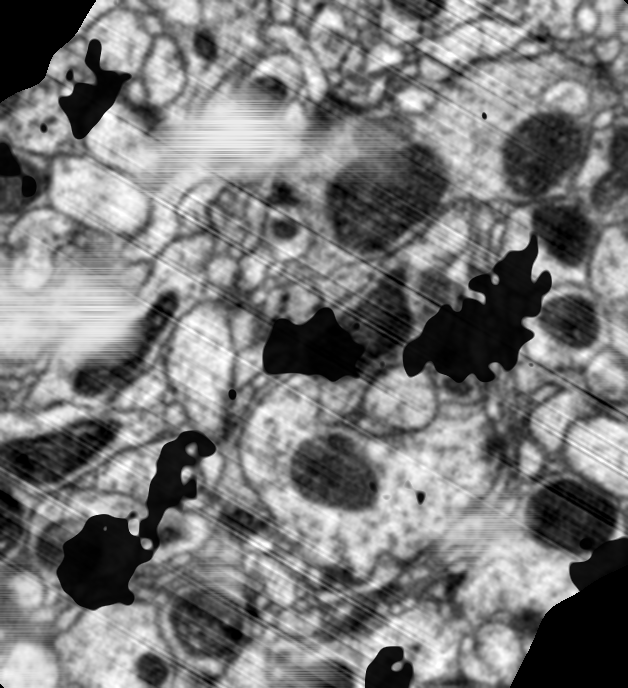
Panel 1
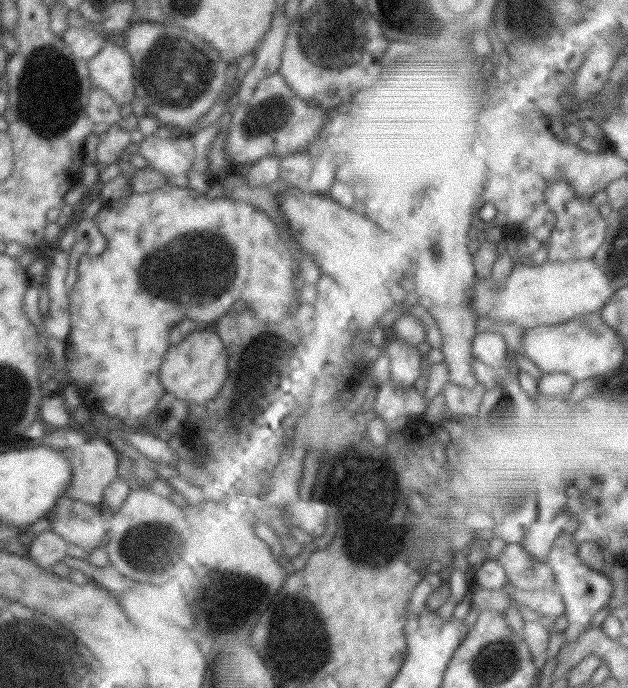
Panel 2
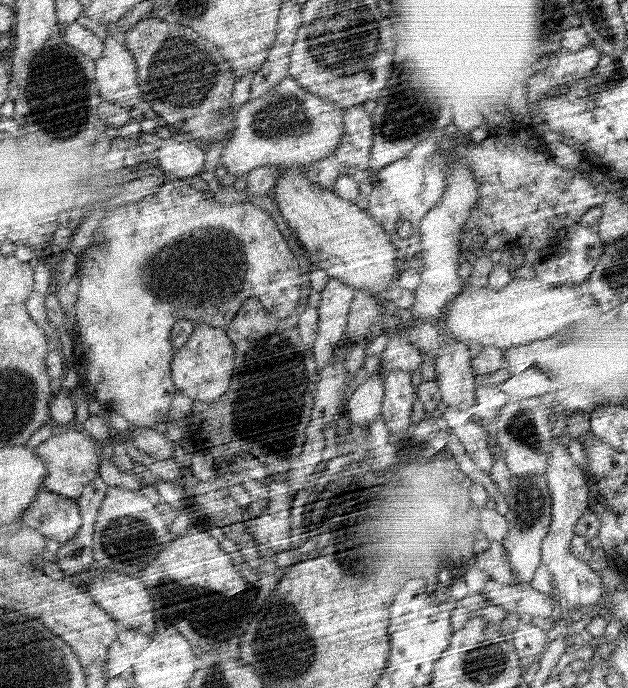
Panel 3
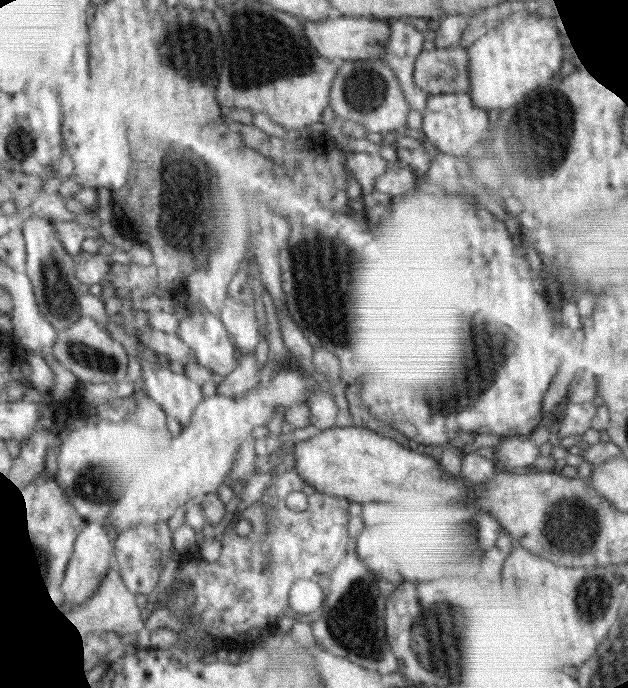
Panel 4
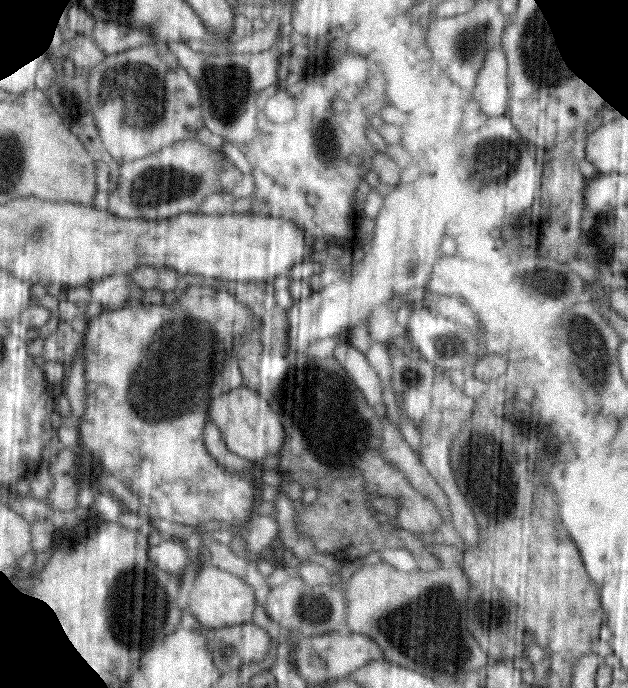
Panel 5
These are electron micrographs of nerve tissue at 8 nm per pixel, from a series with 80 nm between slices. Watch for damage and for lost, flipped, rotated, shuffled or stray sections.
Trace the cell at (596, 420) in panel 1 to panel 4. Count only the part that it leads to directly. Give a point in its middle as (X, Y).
(523, 52)

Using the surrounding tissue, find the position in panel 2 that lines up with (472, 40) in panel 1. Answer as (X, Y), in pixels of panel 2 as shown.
(429, 668)

